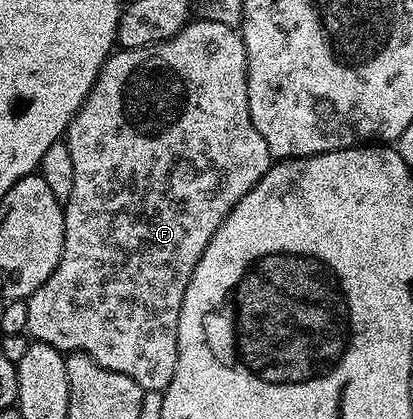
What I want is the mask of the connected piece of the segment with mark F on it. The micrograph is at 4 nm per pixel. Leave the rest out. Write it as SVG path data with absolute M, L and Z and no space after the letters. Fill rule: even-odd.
M192 19L181 31L177 31L177 35L173 35L173 39L165 39L140 49L112 52L101 67L85 103L71 120L65 134L65 143L69 147L69 155L73 155L73 192L63 205L63 250L53 275L49 275L49 279L45 279L45 283L41 283L41 287L37 287L37 291L26 298L29 307L27 333L34 340L49 343L49 347L57 347L65 355L89 355L101 367L129 375L129 379L133 379L133 383L137 383L144 391L162 393L169 387L177 367L177 327L189 279L193 279L193 271L201 255L205 255L205 247L209 247L209 239L213 239L217 227L221 227L229 211L237 207L239 200L266 175L273 164L269 147L265 147L265 139L257 135L257 127L253 127L253 119L249 115L247 56L242 32L224 23Z

